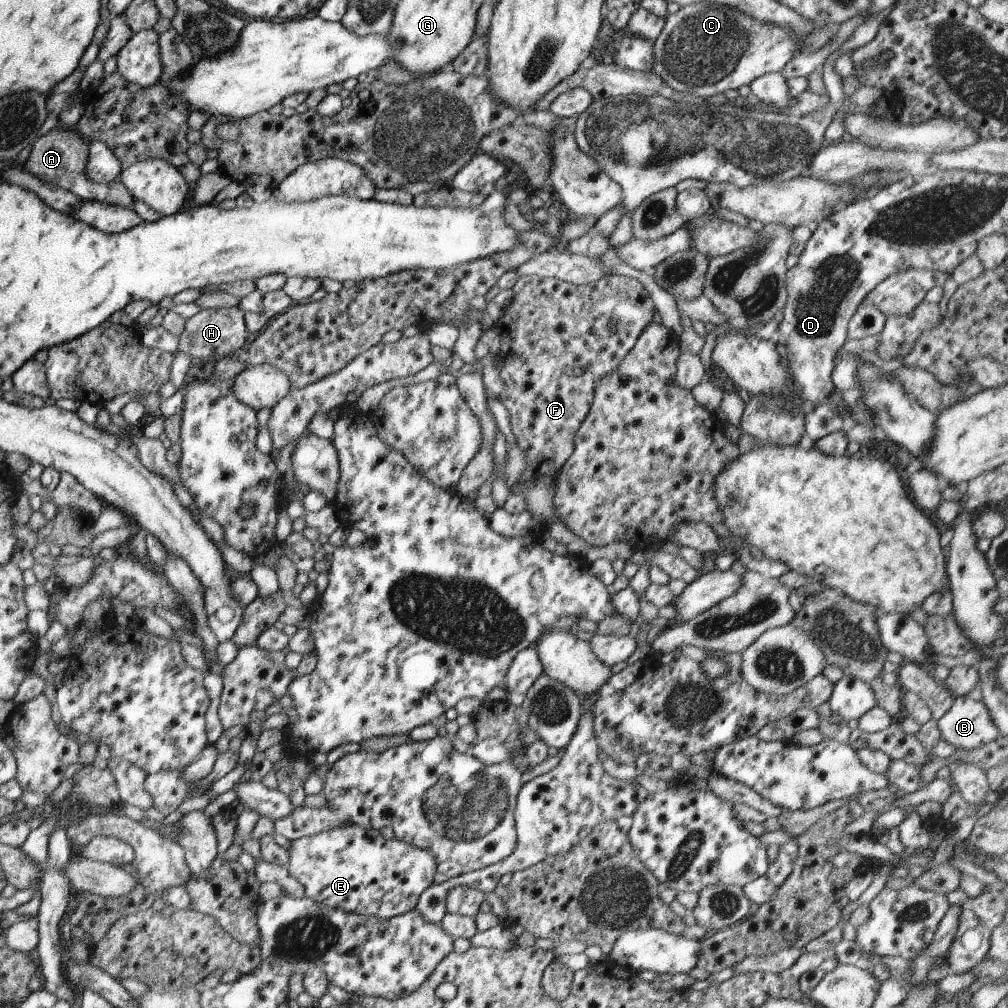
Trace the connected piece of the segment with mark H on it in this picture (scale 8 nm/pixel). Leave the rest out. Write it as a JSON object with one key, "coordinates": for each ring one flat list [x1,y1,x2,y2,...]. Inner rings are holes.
{"coordinates":[[238,305,229,308,199,310,196,314,185,320,185,328,178,336,177,352,188,355,195,360,205,358,220,359,226,355,240,354,243,342,249,336,243,320,244,312,239,310]]}

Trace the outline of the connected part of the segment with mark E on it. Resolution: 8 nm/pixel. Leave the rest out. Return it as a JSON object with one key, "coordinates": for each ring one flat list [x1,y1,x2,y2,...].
{"coordinates":[[339,826,313,836,292,840,286,847,289,852,287,872,301,884,304,897,333,909,363,916,388,919,414,908,419,894,433,882,436,866,433,856,395,837,385,839,376,830,360,826]]}

